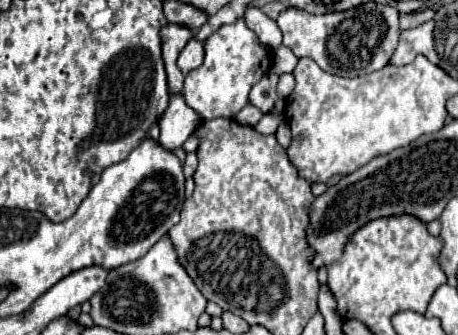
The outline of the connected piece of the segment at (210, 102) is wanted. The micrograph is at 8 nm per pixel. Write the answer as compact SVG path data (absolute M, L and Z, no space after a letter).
M244 19L222 25L212 37L206 39L204 49L204 63L192 69L184 79L184 101L204 121L216 117L232 119L248 103L250 89L262 79L264 73L268 73L270 51L258 41L256 33L246 27Z

